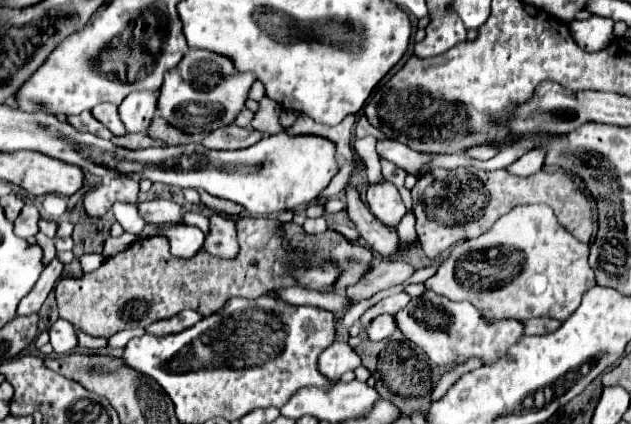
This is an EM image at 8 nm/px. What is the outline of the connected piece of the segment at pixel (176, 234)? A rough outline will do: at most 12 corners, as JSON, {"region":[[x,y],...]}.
{"region":[[146,225],[142,237],[164,235],[176,257],[192,257],[204,243],[204,231],[182,225],[160,231]]}

